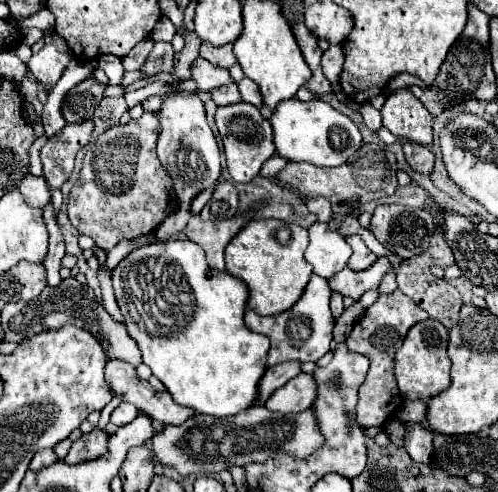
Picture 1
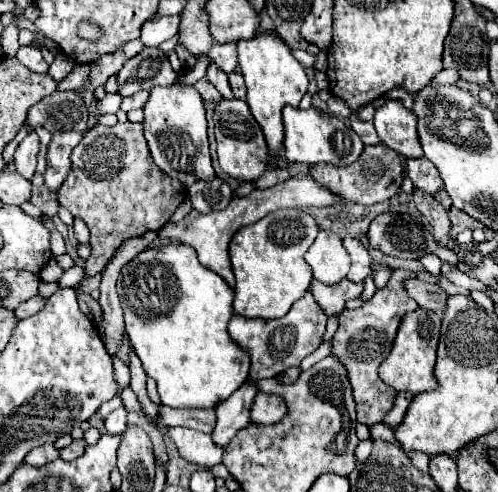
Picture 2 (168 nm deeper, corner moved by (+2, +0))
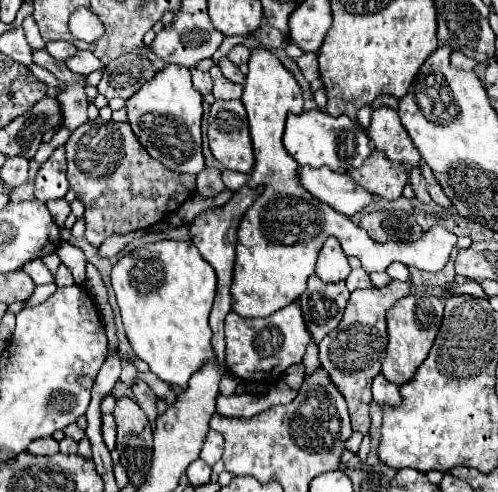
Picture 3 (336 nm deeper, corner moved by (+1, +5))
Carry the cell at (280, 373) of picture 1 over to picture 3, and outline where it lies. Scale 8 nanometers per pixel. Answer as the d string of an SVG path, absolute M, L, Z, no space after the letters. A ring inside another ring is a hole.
M209 430L203 450L201 450L201 460L207 462L209 466L213 466L217 460L221 460L221 454L223 454L223 438L219 432Z

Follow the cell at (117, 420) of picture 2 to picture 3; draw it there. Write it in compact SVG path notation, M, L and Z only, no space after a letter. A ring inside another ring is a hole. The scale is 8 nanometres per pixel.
M105 414L103 416L103 440L107 444L109 450L115 448L115 438L117 438L117 424L113 414Z

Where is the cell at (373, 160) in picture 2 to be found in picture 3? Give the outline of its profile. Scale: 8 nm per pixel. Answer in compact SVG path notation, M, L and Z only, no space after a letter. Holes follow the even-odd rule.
M373 148L371 156L361 168L347 170L347 174L353 178L353 182L357 182L357 186L369 190L375 198L385 200L397 200L409 180L405 166L389 162L389 158L385 158L385 154L381 154L377 148Z

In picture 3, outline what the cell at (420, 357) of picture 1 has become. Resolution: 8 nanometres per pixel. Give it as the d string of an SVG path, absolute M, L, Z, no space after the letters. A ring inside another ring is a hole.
M409 294L393 304L393 308L387 312L387 332L389 332L389 344L387 344L387 356L383 360L381 372L383 376L397 386L403 386L413 378L417 372L417 366L427 358L433 340L439 332L443 316L443 302L435 296L427 294Z

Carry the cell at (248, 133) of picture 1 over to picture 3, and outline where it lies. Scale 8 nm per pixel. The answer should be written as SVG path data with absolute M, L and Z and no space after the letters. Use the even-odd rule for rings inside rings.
M215 100L215 104L211 106L211 112L209 112L209 148L211 148L213 156L227 170L251 172L251 168L255 166L247 112L239 100Z

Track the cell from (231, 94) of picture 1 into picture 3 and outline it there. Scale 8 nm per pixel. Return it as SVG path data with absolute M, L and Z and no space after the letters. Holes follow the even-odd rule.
M193 68L193 70L191 70L191 74L193 74L193 86L195 86L203 96L205 96L205 94L209 94L209 92L211 92L211 88L213 88L213 82L211 82L209 72L201 72L201 70Z

